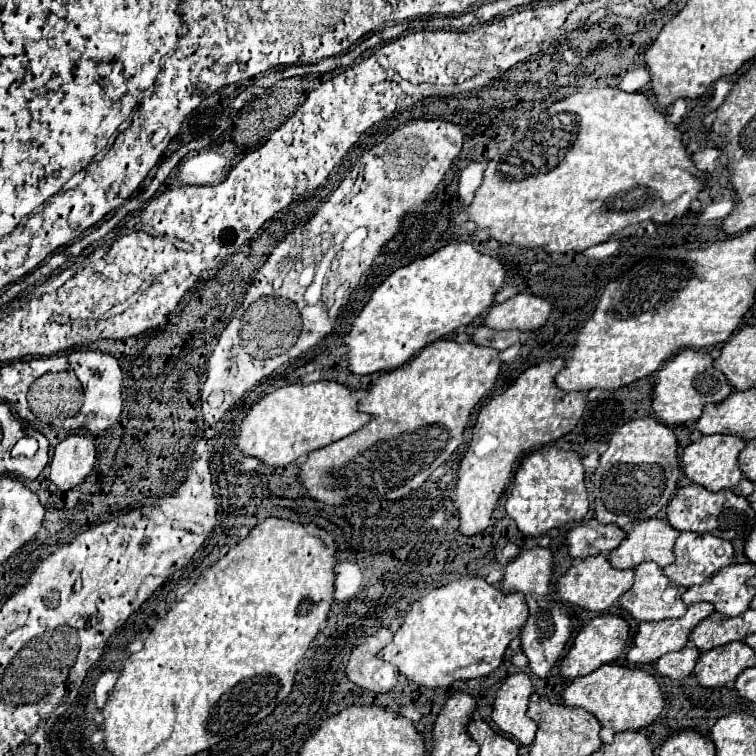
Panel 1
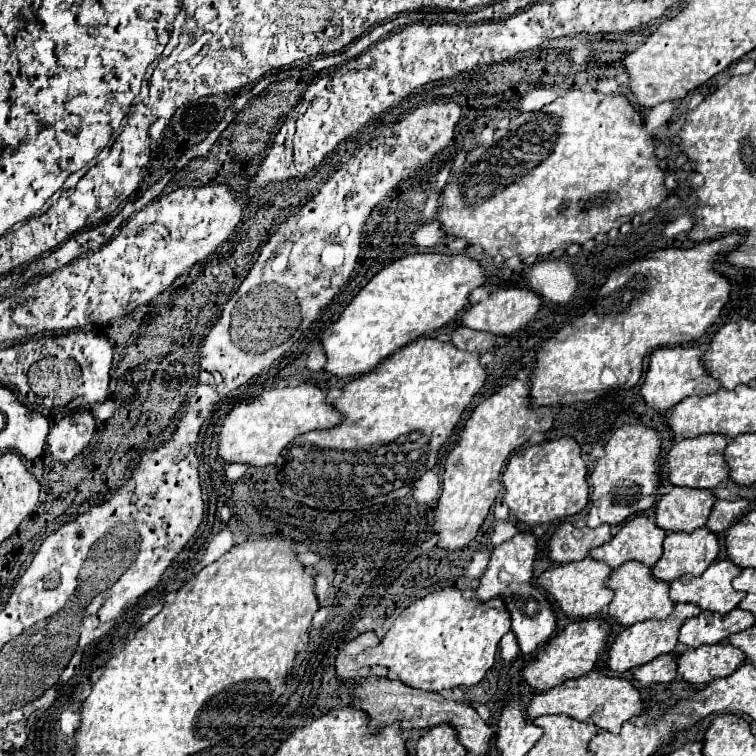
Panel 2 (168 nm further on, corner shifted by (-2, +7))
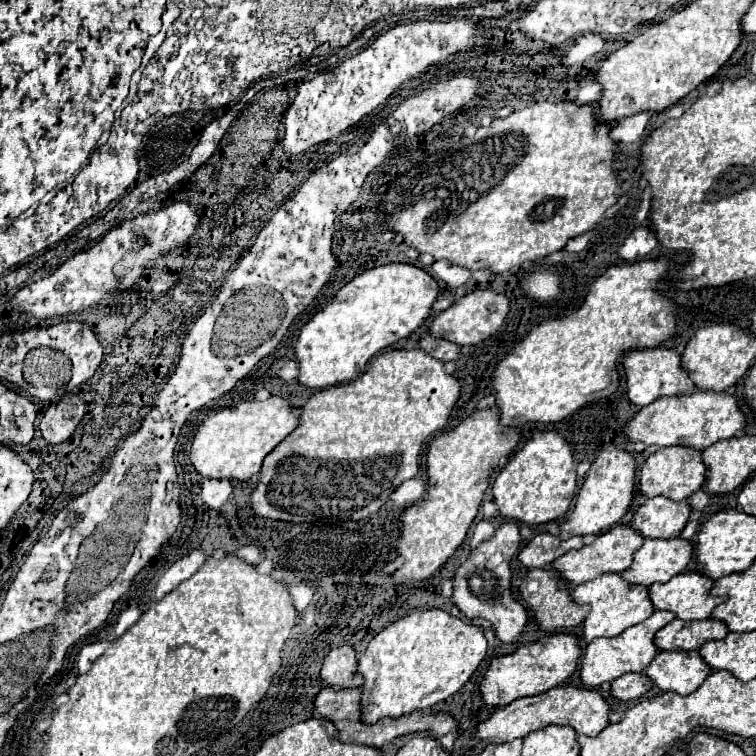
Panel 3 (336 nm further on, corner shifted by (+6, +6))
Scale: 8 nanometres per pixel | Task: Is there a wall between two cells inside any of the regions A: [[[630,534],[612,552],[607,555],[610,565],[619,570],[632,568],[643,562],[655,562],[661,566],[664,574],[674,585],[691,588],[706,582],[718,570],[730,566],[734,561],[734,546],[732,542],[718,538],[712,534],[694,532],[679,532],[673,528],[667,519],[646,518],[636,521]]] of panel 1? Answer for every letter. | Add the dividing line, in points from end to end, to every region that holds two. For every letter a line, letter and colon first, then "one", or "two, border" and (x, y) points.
A: two, border (680, 533), (673, 545), (674, 560), (663, 569)

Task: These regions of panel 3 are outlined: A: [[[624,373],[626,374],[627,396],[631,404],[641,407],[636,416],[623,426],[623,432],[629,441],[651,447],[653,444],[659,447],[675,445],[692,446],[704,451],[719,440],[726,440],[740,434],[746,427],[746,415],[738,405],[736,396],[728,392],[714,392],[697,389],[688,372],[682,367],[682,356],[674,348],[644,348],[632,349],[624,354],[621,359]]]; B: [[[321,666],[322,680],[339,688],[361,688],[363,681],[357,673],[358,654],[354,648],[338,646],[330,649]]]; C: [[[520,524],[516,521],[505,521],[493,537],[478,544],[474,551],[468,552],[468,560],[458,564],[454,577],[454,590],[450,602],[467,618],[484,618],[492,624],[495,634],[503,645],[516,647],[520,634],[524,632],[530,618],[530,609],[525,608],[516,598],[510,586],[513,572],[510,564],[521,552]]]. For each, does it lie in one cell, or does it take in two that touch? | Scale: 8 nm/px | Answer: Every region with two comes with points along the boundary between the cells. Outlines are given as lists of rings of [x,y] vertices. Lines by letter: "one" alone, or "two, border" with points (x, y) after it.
A: two, border (696, 388), (689, 394), (659, 397), (641, 407)
B: one
C: one

